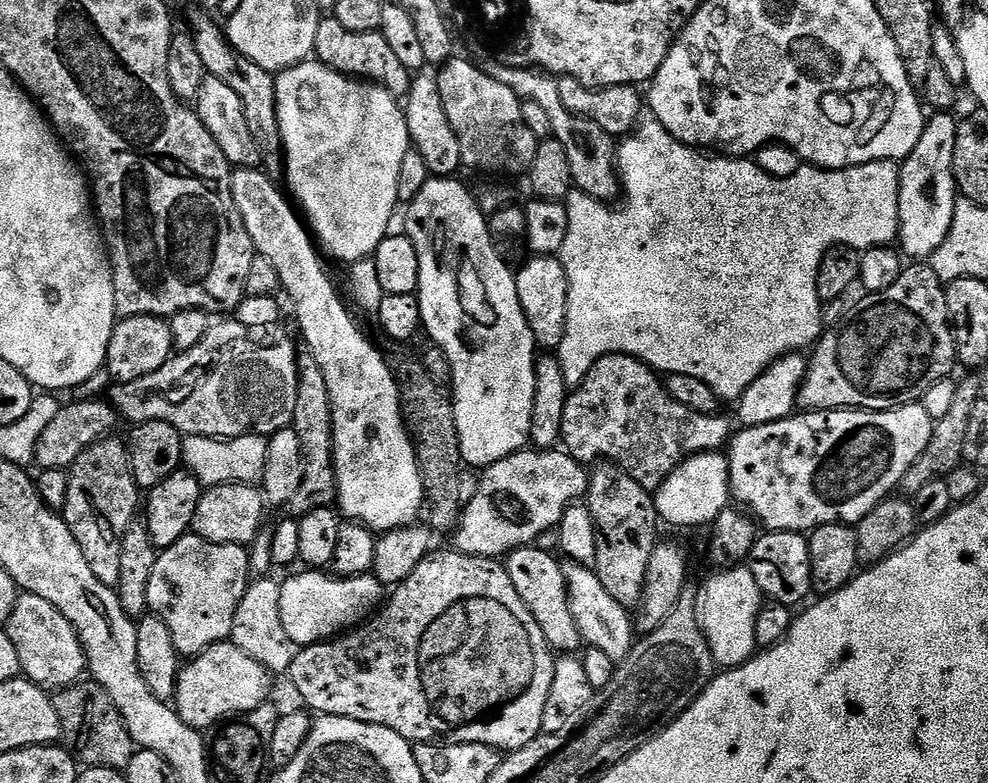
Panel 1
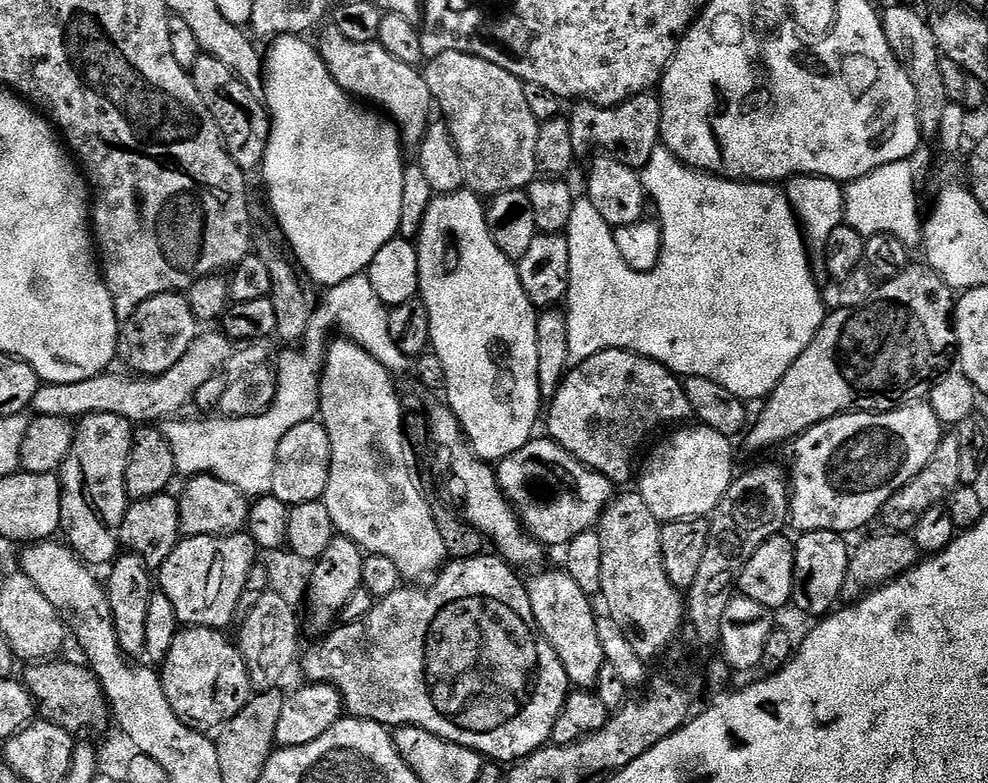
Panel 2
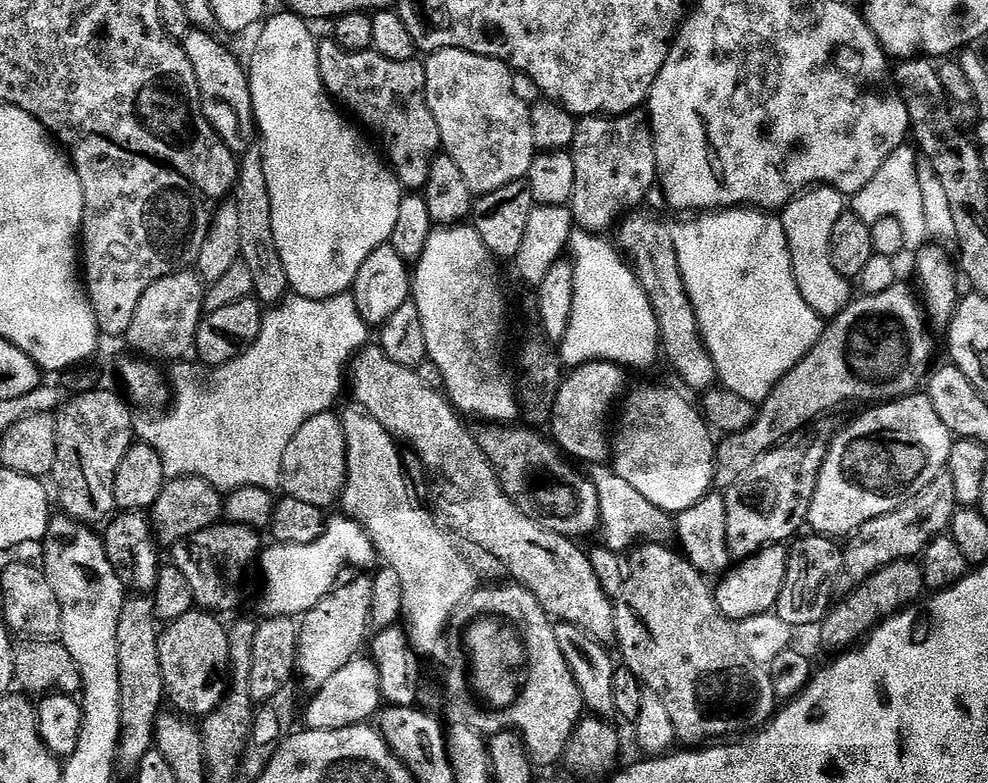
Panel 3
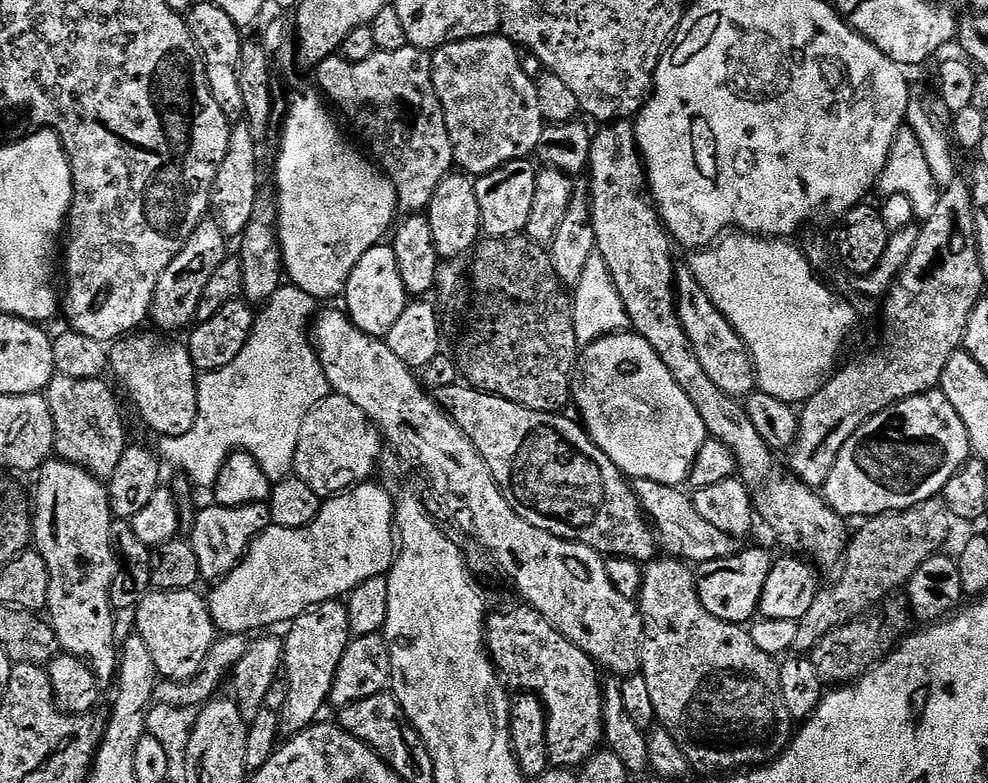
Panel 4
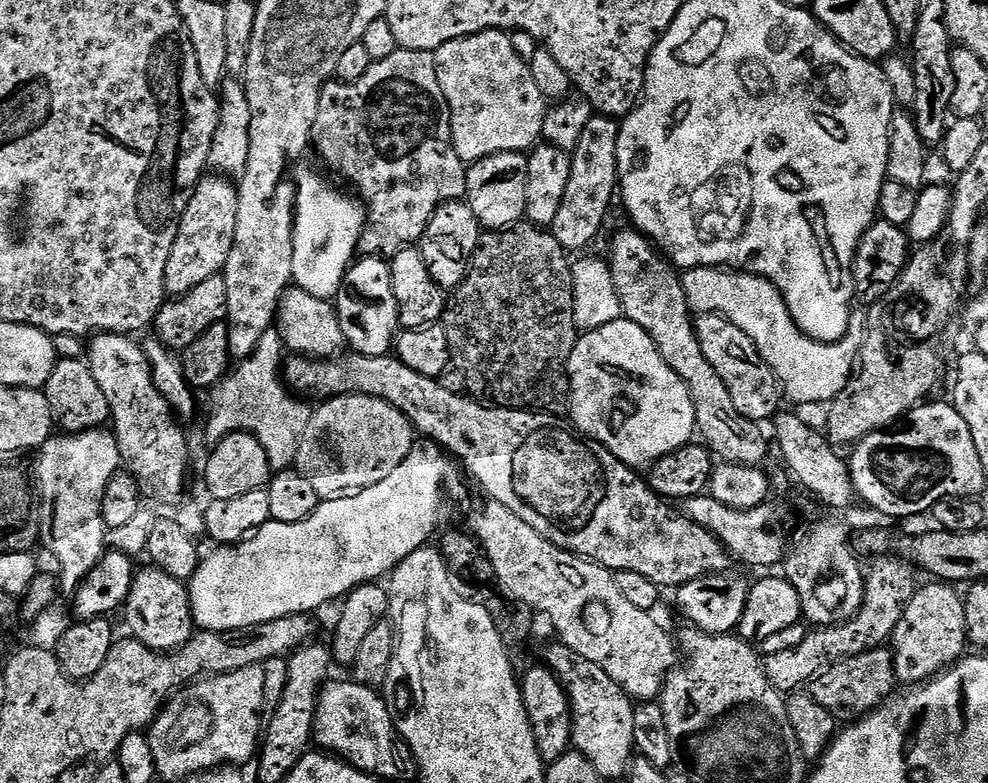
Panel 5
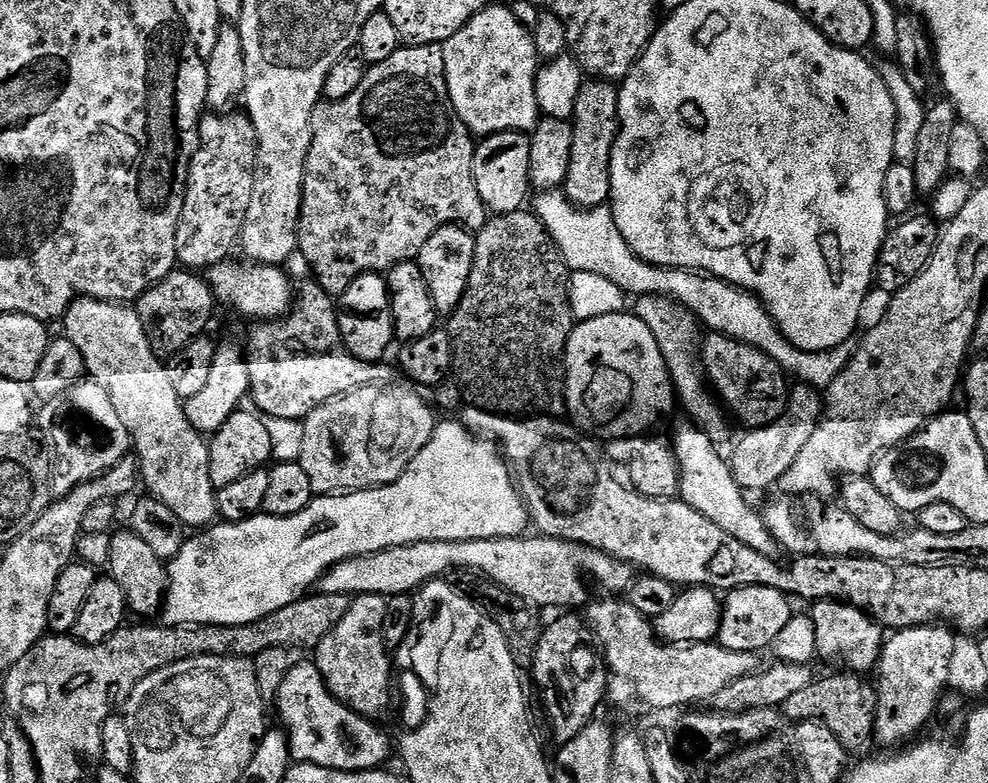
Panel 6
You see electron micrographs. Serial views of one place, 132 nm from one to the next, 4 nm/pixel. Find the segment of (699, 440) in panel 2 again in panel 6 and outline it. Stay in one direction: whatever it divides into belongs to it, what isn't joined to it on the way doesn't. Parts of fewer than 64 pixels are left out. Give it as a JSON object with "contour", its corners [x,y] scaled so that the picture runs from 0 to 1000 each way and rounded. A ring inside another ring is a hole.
{"contour":[[[633,396],[626,401],[613,401],[609,406],[597,406],[596,409],[586,410],[580,418],[577,432],[573,437],[573,447],[571,448],[571,487],[575,494],[575,520],[574,525],[579,526],[578,535],[581,538],[582,545],[586,547],[588,552],[600,558],[606,559],[611,564],[618,564],[620,562],[631,562],[633,559],[644,559],[652,552],[655,547],[660,547],[676,525],[680,521],[680,515],[685,515],[685,501],[681,494],[680,483],[675,473],[674,462],[672,461],[670,447],[663,436],[662,427],[659,425],[658,418],[647,409],[647,406],[639,397]]]}

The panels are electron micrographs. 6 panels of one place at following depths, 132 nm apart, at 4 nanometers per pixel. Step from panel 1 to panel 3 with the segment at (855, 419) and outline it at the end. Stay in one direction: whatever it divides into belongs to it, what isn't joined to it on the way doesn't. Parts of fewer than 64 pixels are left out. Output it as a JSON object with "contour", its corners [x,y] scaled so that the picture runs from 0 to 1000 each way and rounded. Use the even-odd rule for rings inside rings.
{"contour":[[[937,503],[914,506],[905,511],[880,520],[859,547],[843,556],[834,594],[826,612],[826,625],[822,645],[818,653],[817,668],[822,669],[823,681],[839,687],[857,686],[865,682],[872,670],[893,656],[906,654],[917,641],[925,637],[951,603],[961,596],[963,572],[966,566],[964,550],[949,534],[943,511]]]}

